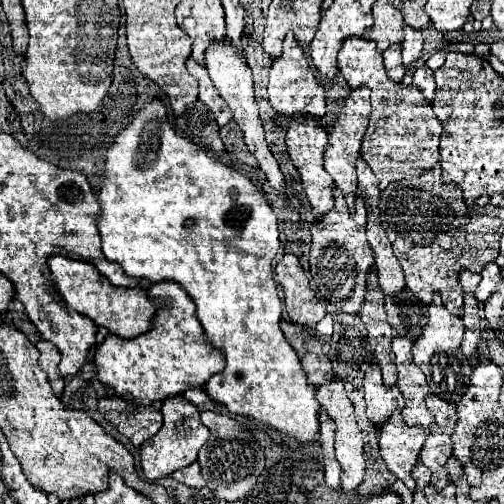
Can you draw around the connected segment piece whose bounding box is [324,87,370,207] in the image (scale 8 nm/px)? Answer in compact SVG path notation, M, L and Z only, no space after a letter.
M358 87L348 93L344 99L344 107L338 113L336 123L332 125L332 131L328 135L328 145L324 149L324 169L332 175L334 183L338 189L344 191L346 201L350 207L354 207L354 195L356 195L356 159L360 157L360 141L366 133L370 119L370 89L368 87Z

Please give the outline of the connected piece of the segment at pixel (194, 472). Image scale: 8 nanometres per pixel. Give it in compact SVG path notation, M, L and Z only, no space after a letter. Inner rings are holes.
M192 463L192 465L188 465L186 469L174 471L172 477L174 477L176 481L188 485L188 487L204 487L204 485L206 485L206 481L204 481L202 475L200 475L200 465L198 465L198 463Z

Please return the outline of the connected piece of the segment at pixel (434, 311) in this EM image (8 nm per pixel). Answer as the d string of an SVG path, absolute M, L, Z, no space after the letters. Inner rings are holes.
M436 293L430 307L428 307L428 323L426 323L422 335L414 341L412 355L414 355L414 363L424 371L432 393L436 393L440 399L446 399L452 403L458 403L458 399L462 397L462 391L466 391L466 387L470 385L468 379L470 379L472 367L460 351L462 335L464 335L464 327L462 327L460 317L454 317L442 305L440 295Z

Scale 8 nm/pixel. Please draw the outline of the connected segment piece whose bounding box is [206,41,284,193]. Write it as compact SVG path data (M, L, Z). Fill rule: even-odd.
M214 41L210 43L208 51L206 51L206 69L210 73L210 79L214 81L214 87L220 91L222 99L230 105L230 109L234 111L234 121L240 125L242 133L244 133L244 143L250 149L250 153L258 159L258 167L266 173L270 185L274 189L284 189L284 175L278 167L278 161L274 159L274 155L270 153L266 139L264 139L264 129L262 129L262 121L258 117L258 107L254 101L254 81L252 81L252 71L246 65L246 59L238 53L238 49L226 41Z

